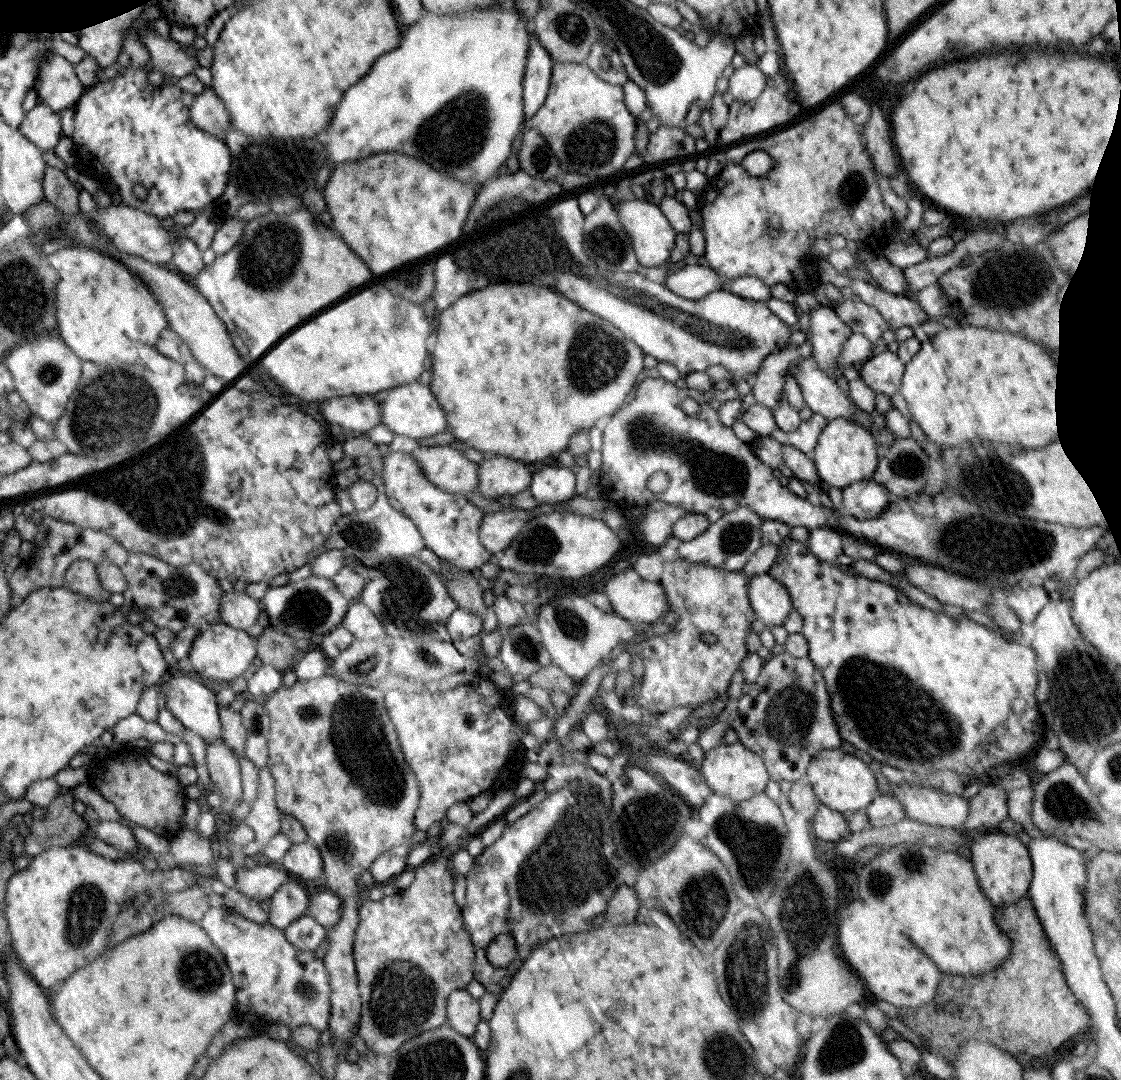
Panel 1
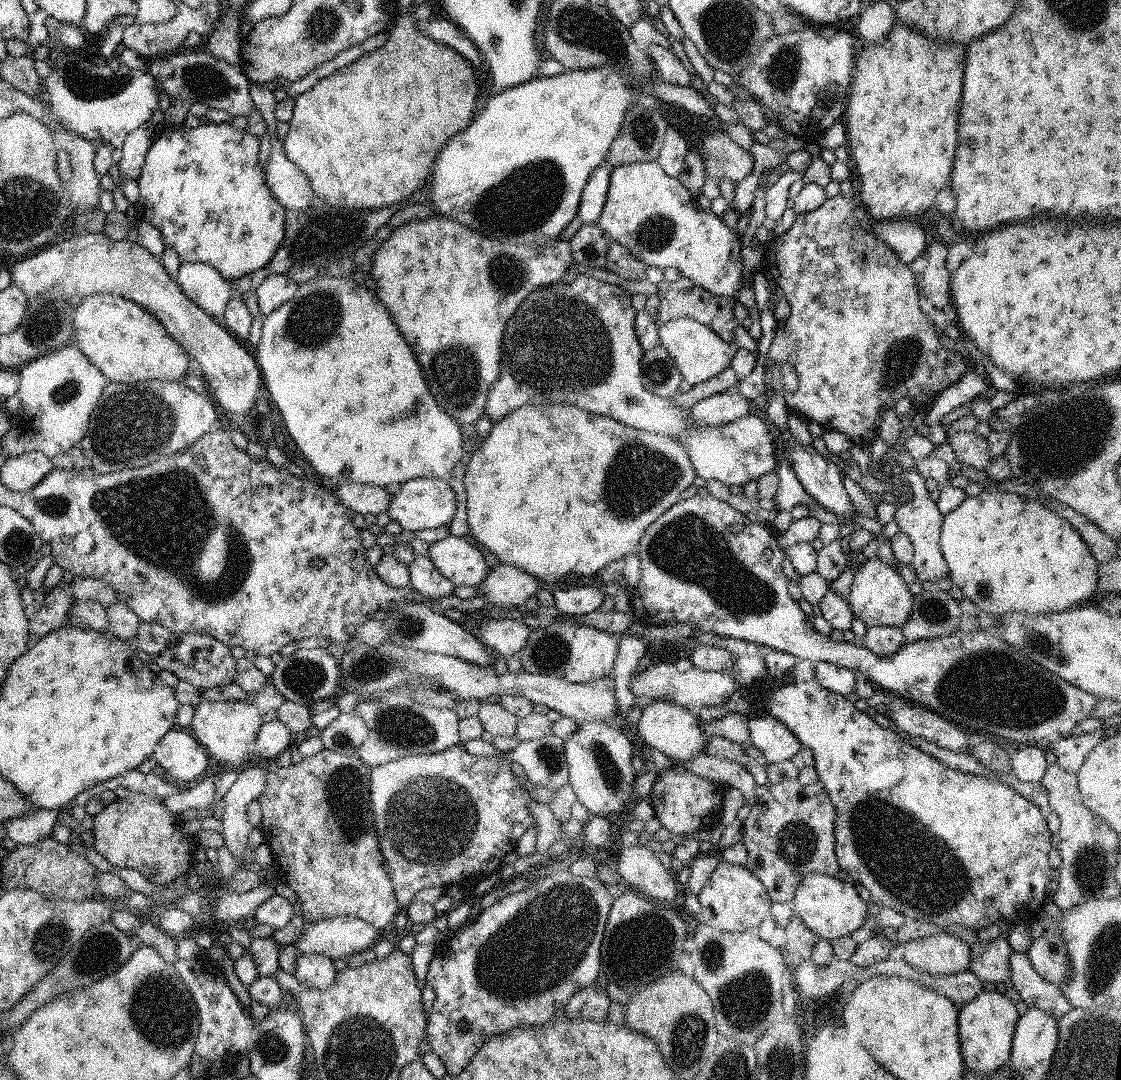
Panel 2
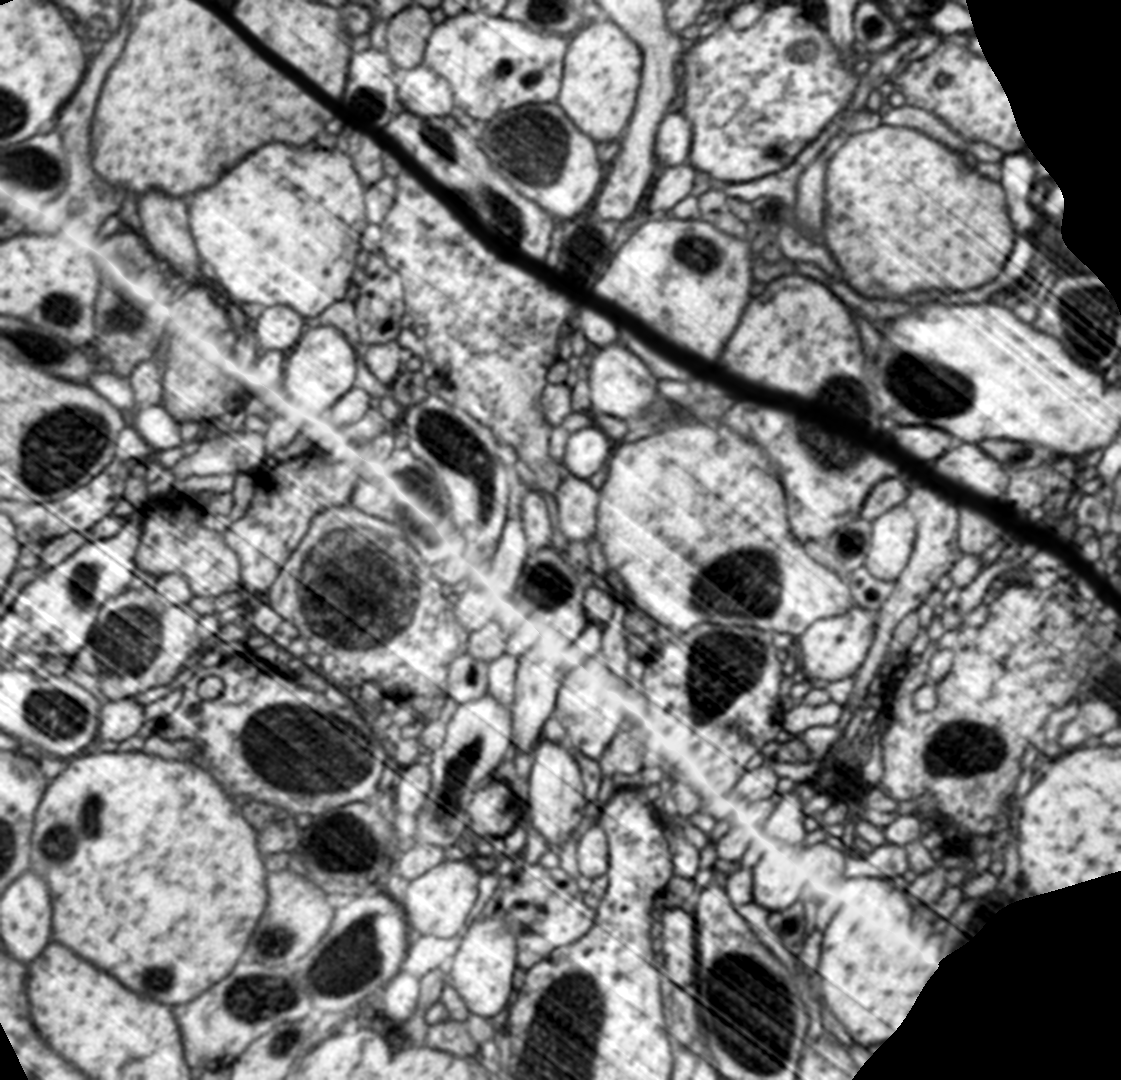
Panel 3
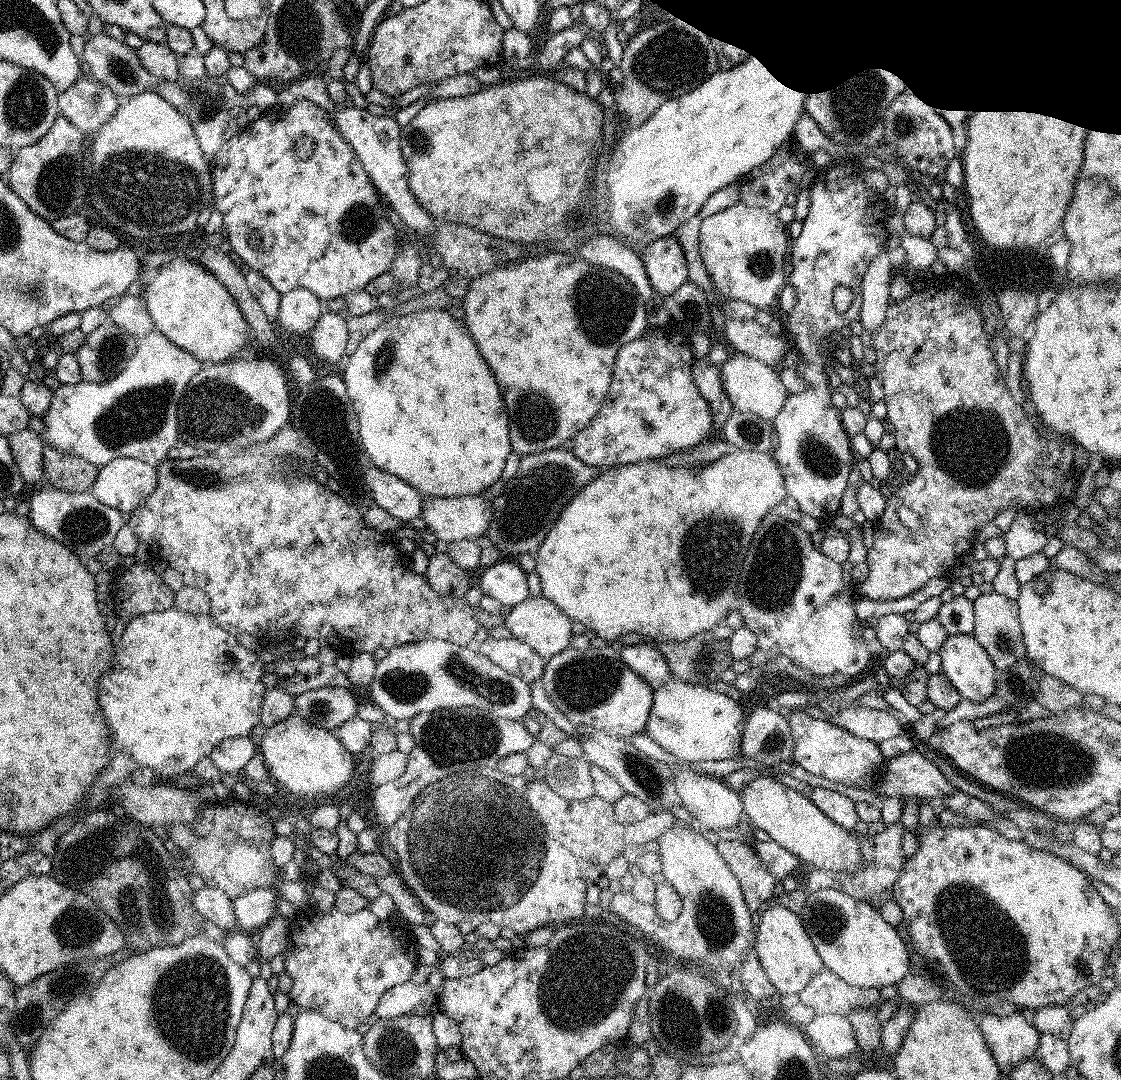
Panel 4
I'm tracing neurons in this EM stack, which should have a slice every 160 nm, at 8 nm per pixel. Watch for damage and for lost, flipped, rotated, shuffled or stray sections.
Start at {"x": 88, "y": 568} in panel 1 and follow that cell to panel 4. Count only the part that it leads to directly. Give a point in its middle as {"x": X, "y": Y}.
{"x": 141, "y": 591}

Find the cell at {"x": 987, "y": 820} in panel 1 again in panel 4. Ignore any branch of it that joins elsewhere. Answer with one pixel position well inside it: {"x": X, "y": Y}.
{"x": 1052, "y": 1053}

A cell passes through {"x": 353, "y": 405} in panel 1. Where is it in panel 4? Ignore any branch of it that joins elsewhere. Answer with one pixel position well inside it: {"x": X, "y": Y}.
{"x": 401, "y": 501}

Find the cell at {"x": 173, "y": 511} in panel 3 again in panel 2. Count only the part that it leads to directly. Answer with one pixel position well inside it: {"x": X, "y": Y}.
{"x": 340, "y": 938}

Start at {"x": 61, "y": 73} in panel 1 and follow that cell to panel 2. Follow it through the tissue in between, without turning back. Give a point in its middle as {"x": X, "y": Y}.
{"x": 137, "y": 146}

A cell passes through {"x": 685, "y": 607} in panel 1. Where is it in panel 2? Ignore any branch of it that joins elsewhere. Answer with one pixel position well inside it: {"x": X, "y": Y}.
{"x": 681, "y": 802}

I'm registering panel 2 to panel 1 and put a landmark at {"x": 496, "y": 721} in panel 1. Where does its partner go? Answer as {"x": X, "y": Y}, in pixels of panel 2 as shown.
{"x": 487, "y": 798}

